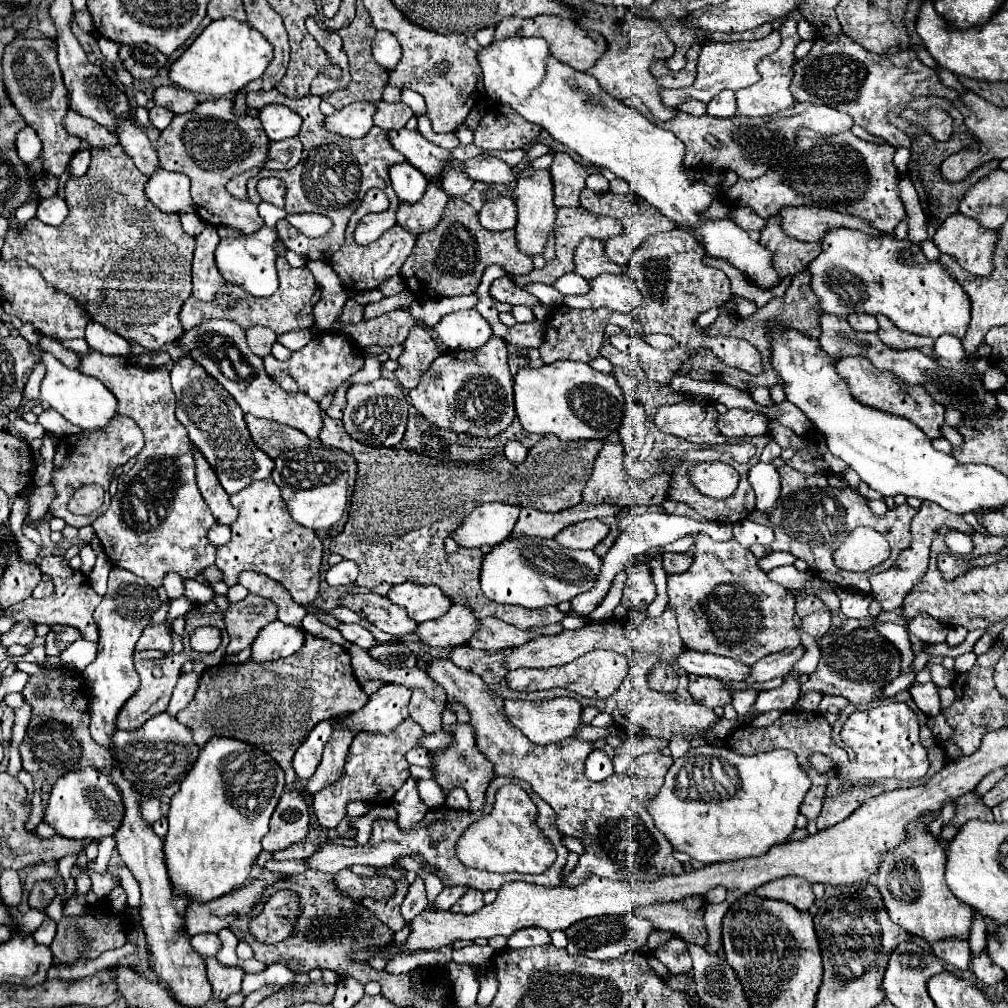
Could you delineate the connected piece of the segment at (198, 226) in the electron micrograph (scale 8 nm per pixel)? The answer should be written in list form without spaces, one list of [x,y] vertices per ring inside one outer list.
[[[196,211],[181,214],[180,219],[182,219],[182,225],[184,225],[184,231],[186,231],[190,237],[196,237],[198,233],[202,233],[204,221],[200,219],[200,215],[198,215]]]

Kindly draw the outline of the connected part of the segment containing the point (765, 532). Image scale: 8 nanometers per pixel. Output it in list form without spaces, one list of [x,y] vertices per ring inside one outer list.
[[[744,519],[734,523],[734,539],[746,547],[750,547],[752,543],[760,543],[768,547],[774,541],[774,531],[770,531],[770,527],[766,525],[758,525]]]

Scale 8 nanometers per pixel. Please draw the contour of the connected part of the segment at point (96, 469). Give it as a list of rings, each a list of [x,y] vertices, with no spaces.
[[[116,415],[112,425],[108,425],[104,431],[82,431],[80,435],[66,437],[66,453],[58,453],[54,459],[54,471],[52,471],[50,483],[54,485],[56,497],[50,503],[50,515],[64,519],[72,527],[90,525],[98,515],[107,511],[108,501],[104,501],[104,505],[98,511],[94,511],[92,515],[82,517],[82,515],[74,515],[66,509],[68,499],[72,497],[72,493],[78,487],[88,485],[88,483],[96,483],[96,485],[104,487],[104,491],[108,493],[108,485],[110,485],[110,477],[112,477],[114,469],[118,465],[124,465],[134,455],[138,455],[142,451],[142,447],[144,447],[144,435],[142,435],[140,427],[134,423],[134,419],[120,417],[120,415]]]

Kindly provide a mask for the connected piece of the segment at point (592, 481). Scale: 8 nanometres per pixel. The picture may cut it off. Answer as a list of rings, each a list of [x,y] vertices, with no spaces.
[[[606,441],[604,447],[600,449],[596,461],[594,461],[594,471],[592,477],[588,479],[588,483],[584,485],[582,491],[582,501],[584,503],[614,503],[618,507],[634,507],[634,505],[652,505],[652,485],[648,485],[646,481],[636,481],[630,479],[630,475],[626,475],[624,471],[624,457],[626,457],[626,449],[622,441]]]

